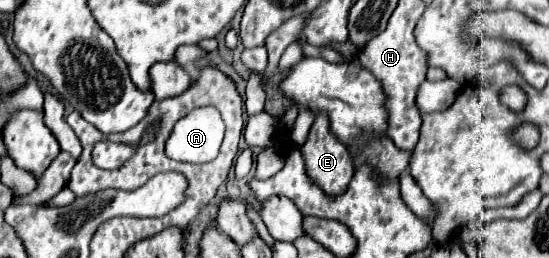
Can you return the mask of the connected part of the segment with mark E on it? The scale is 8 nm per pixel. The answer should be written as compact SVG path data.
M318 115L310 133L308 141L300 147L304 165L306 165L306 175L326 193L326 195L342 195L348 189L348 183L354 175L354 161L350 157L350 151L338 143L338 139L330 133L328 129L328 119L324 115Z

